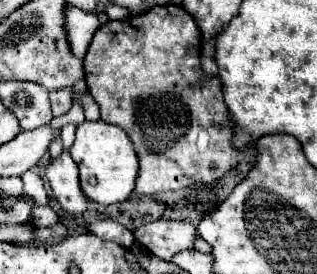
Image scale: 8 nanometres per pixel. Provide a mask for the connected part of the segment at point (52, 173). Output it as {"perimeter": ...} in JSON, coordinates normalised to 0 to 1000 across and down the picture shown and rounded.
{"perimeter":[[[202,547],[177,584],[158,584],[145,599],[145,650],[170,693],[177,730],[196,745],[196,759],[233,781],[259,818],[259,774],[271,766],[278,723],[252,686],[246,599],[227,584],[215,547]]]}

